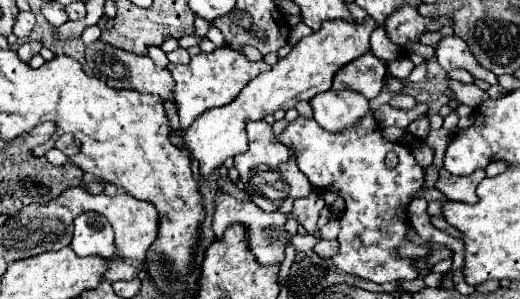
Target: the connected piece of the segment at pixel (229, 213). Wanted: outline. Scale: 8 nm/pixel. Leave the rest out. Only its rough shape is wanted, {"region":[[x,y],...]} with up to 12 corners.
{"region":[[215,192],[213,230],[249,232],[259,264],[283,262],[287,214]]}

